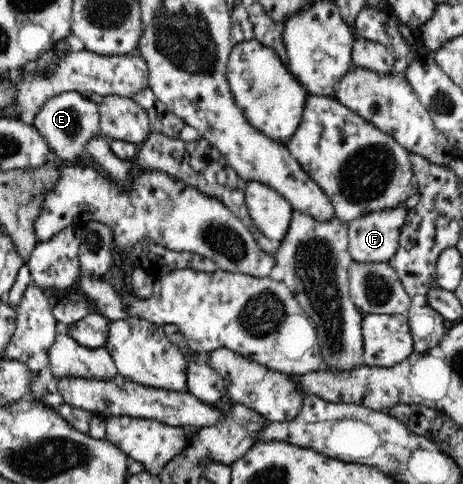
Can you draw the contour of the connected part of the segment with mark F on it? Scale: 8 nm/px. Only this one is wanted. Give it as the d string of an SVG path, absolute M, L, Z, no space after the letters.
M404 205L375 211L347 222L352 261L386 262L398 249L400 227L408 210Z

